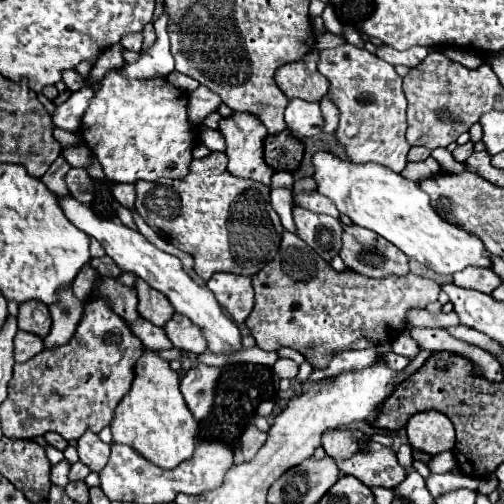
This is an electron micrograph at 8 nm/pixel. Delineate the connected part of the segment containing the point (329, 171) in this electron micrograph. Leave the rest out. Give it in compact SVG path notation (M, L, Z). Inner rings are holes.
M324 150L316 152L312 162L316 192L330 198L340 214L346 214L356 226L374 230L396 244L408 258L416 258L438 274L454 274L466 266L490 266L490 252L484 248L482 240L444 222L432 210L426 192L422 192L416 182L406 180L386 166L374 162L356 164Z

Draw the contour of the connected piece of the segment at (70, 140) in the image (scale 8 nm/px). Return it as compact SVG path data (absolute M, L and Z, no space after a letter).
M58 127L54 128L53 136L60 142L62 148L77 147L83 144L79 135L62 130Z

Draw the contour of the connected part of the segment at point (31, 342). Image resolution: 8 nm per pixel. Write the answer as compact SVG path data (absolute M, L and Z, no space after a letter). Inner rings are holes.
M18 332L14 338L14 360L16 362L28 362L38 352L44 350L44 342L40 336L34 336L30 332Z

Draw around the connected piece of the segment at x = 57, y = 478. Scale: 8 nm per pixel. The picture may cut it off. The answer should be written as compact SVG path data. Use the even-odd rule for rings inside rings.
M62 460L58 464L52 466L52 484L60 484L60 486L66 486L68 484L68 470L70 470L70 462L68 460Z

